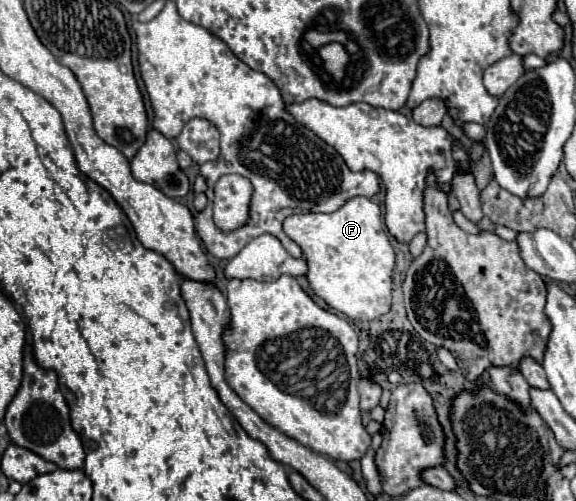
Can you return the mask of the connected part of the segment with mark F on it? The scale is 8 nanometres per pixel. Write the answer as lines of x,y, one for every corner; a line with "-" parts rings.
354,197
338,211
326,213
306,213
306,215
290,215
284,221
284,233
300,245
304,251
308,273
306,279
328,307
350,319
378,319
390,309
390,289
392,289
392,269
394,269
394,249
390,247
388,235
384,231
382,213
376,203
366,197

